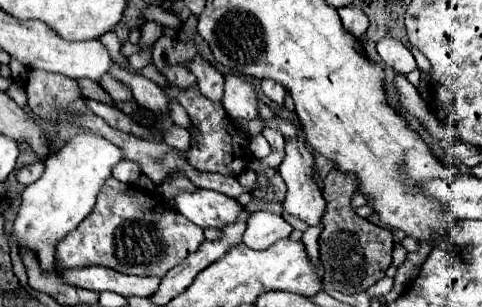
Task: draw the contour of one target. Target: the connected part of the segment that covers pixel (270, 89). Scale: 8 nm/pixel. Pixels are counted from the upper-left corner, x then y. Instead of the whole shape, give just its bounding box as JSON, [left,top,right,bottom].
[262,80,286,104]

